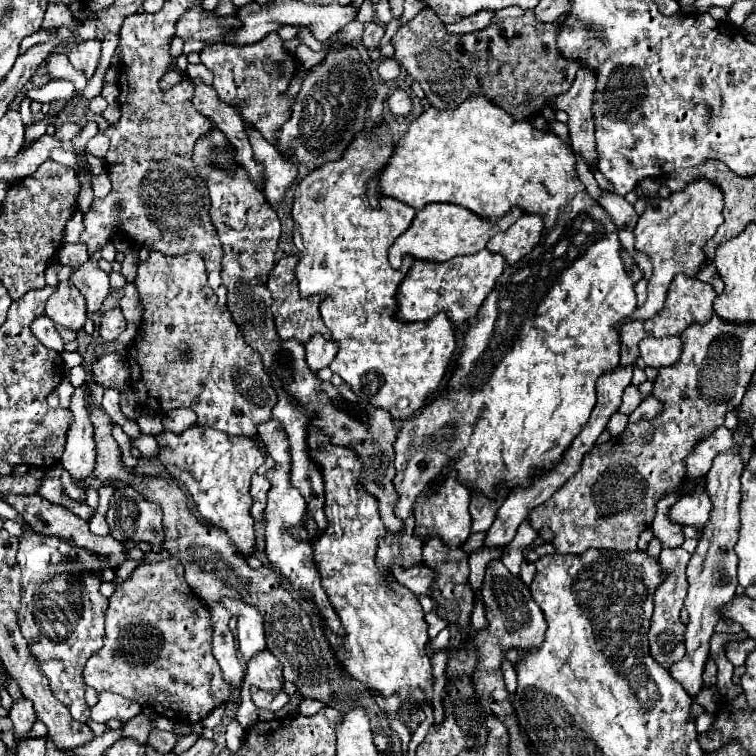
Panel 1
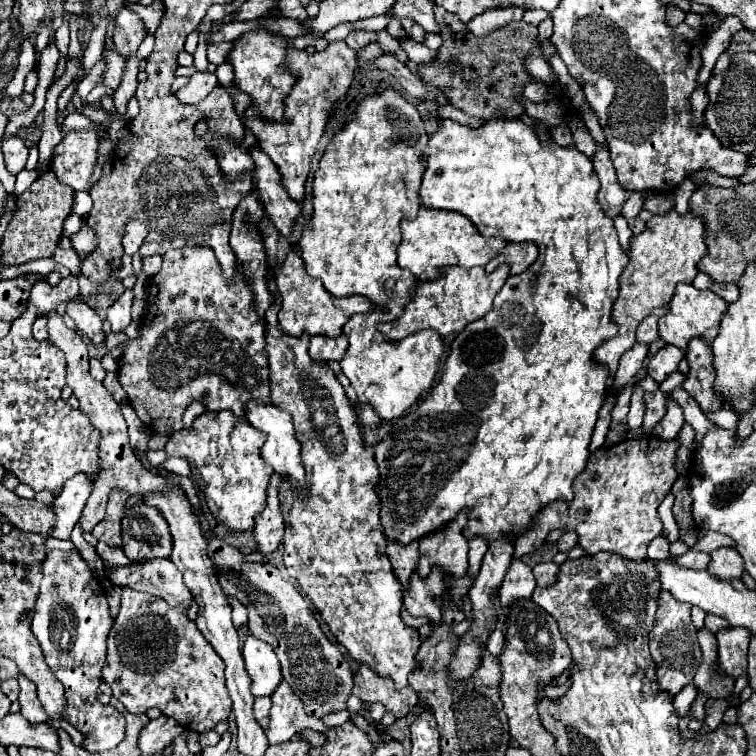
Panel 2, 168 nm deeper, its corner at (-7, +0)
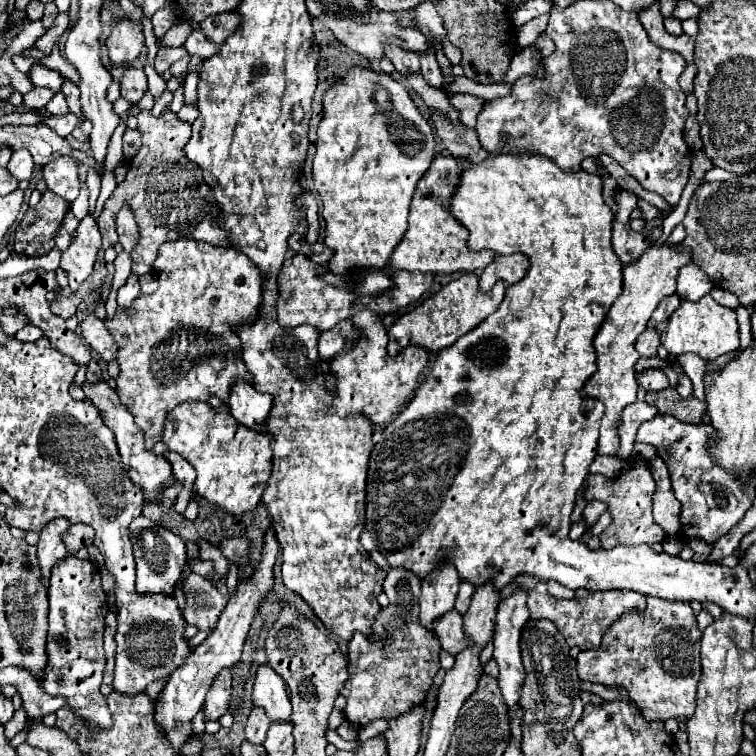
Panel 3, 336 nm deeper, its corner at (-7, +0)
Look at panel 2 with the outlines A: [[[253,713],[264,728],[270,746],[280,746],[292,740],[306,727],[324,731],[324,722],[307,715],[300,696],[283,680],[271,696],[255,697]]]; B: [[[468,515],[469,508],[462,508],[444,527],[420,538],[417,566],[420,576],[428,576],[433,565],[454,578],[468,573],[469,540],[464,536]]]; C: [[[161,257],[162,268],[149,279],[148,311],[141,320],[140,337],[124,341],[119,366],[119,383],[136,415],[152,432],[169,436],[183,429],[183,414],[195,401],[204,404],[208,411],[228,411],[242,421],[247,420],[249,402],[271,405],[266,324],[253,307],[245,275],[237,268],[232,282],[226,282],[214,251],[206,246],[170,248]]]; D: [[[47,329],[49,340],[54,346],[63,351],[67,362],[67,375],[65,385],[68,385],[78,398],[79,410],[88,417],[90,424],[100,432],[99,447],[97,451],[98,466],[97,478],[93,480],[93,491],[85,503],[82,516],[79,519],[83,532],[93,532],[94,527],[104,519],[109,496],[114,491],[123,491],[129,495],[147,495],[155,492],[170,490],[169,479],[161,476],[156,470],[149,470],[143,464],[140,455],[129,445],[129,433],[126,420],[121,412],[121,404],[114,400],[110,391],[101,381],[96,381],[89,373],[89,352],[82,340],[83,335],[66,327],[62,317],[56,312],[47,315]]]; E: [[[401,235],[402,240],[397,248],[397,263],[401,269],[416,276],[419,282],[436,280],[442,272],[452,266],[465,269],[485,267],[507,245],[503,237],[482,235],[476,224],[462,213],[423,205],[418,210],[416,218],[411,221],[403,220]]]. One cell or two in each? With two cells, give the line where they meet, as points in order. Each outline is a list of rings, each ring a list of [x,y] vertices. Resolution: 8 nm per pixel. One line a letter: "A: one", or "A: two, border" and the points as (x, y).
A: two, border (271, 696), (272, 704), (269, 722), (264, 729)
B: one
C: one
D: one
E: one

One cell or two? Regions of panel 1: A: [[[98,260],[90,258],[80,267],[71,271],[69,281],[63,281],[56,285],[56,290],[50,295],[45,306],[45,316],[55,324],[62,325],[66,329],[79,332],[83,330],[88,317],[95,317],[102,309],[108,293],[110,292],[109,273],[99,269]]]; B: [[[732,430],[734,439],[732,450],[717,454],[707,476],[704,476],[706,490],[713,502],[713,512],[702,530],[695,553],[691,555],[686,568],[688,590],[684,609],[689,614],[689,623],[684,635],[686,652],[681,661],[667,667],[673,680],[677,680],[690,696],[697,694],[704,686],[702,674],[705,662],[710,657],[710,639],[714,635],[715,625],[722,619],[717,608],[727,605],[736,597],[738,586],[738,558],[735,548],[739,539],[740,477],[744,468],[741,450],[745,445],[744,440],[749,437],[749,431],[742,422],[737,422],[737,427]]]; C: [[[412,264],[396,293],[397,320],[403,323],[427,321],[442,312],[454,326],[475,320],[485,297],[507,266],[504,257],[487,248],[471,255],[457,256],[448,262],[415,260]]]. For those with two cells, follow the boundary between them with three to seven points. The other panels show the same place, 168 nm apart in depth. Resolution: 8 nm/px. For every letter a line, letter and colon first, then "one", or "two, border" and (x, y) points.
A: two, border (68, 281), (84, 298), (85, 310), (89, 316)
B: one
C: one

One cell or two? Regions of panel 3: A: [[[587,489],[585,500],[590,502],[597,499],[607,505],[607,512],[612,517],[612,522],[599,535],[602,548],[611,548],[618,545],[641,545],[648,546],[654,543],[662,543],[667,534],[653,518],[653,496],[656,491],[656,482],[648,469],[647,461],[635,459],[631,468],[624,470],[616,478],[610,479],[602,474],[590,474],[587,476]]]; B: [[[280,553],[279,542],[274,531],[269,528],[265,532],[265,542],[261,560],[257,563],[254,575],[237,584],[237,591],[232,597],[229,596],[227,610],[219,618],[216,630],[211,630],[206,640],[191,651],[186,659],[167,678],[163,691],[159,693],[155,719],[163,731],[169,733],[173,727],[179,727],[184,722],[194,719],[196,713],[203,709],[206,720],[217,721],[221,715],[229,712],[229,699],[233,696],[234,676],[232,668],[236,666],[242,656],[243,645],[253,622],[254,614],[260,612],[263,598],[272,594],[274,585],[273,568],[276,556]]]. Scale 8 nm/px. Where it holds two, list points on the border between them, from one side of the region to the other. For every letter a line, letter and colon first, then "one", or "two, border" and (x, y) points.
A: one
B: two, border (231, 670), (223, 669), (213, 679), (204, 697), (203, 708)

